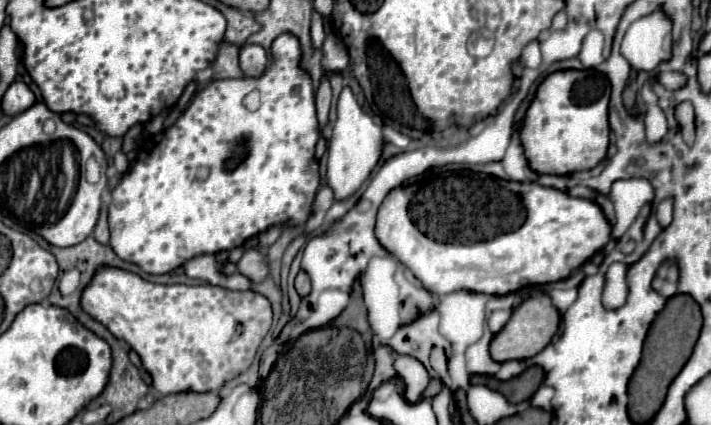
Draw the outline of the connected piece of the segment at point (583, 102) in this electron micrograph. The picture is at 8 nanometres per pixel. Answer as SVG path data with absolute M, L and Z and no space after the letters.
M557 71L539 85L521 125L521 145L535 173L571 175L597 167L609 147L609 81L599 71Z

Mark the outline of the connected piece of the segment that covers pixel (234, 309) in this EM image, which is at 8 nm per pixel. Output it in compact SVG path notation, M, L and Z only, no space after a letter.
M103 267L95 273L91 285L81 295L81 307L93 319L103 323L117 339L129 343L141 357L143 367L153 379L153 387L161 395L181 391L217 393L227 381L249 369L273 323L273 307L269 299L257 291L231 291L217 285L157 285L135 273L113 267Z

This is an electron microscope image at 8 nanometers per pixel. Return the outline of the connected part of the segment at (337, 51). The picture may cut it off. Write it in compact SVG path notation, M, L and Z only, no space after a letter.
M327 35L325 43L323 43L323 69L325 71L345 71L349 67L349 55L345 45L335 37L335 35Z

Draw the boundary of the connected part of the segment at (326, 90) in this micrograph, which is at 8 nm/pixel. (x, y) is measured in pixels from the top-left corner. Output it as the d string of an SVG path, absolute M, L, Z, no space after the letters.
M325 77L325 79L321 81L319 91L317 91L317 119L319 119L319 127L321 127L321 129L327 125L329 105L331 105L331 87L329 87L329 79Z

